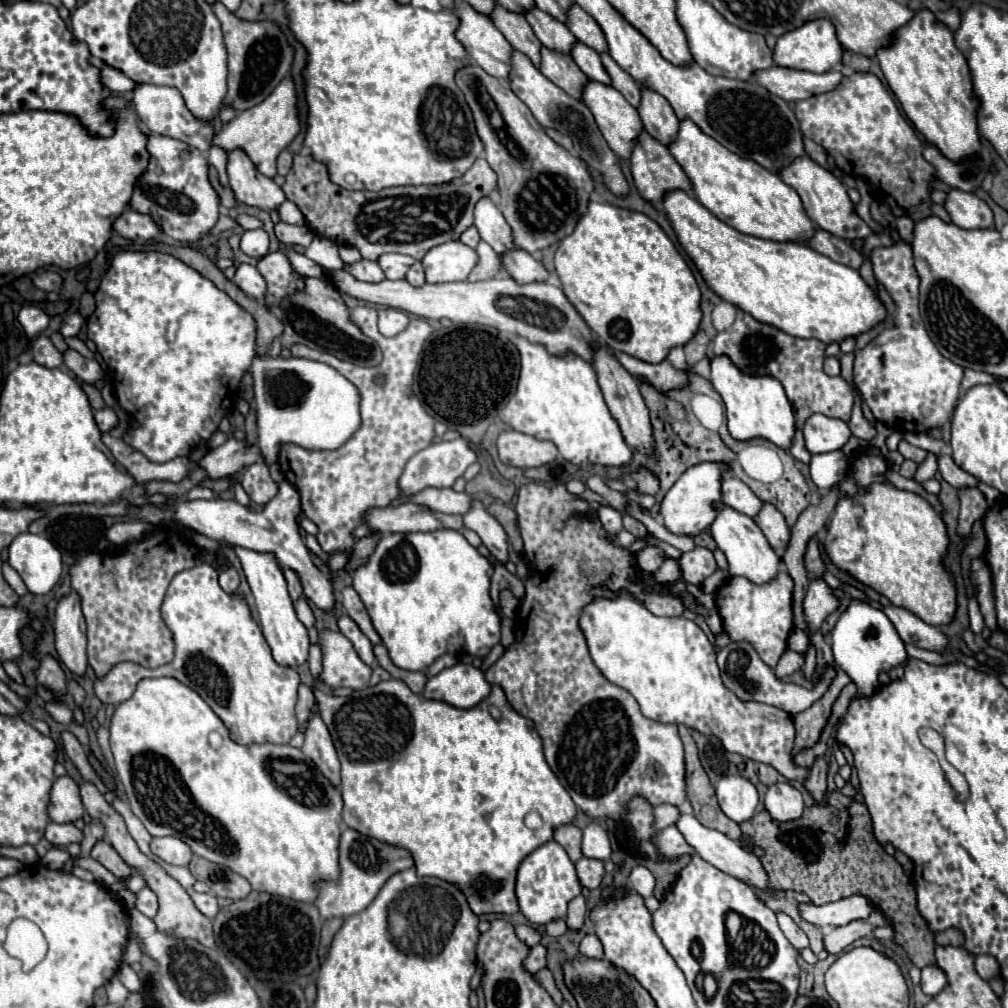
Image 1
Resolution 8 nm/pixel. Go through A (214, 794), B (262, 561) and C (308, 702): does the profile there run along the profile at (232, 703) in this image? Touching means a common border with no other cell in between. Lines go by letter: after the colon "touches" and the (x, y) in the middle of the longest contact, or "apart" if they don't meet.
A: touches (206, 704)
B: touches (268, 644)
C: touches (295, 706)

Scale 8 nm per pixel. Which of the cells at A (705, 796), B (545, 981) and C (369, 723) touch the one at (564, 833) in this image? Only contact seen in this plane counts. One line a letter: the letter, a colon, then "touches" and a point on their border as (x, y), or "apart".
A: apart
B: apart
C: touches (559, 826)

